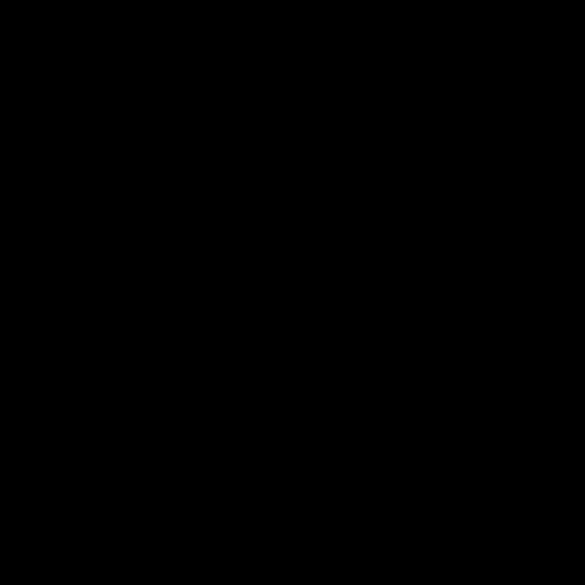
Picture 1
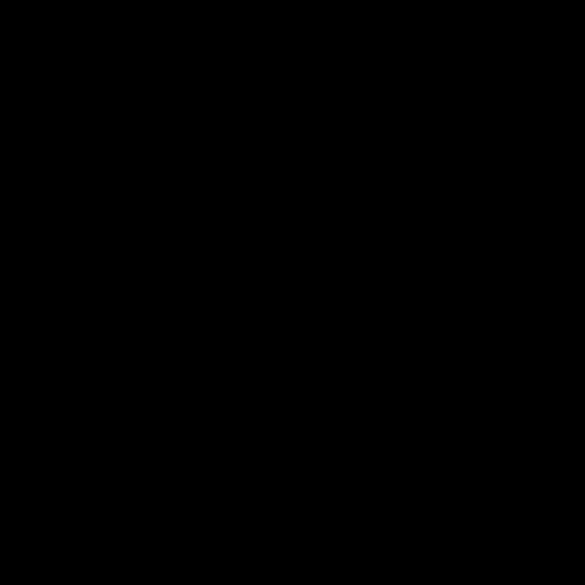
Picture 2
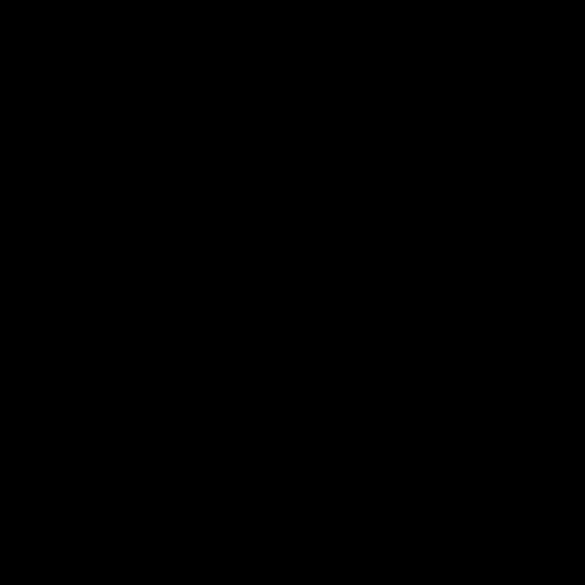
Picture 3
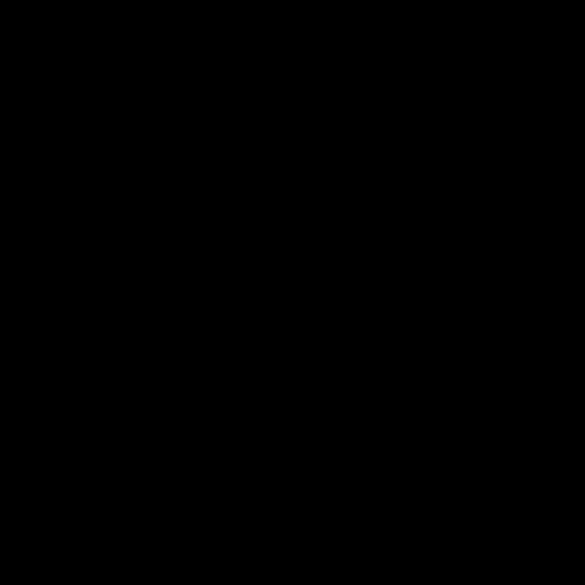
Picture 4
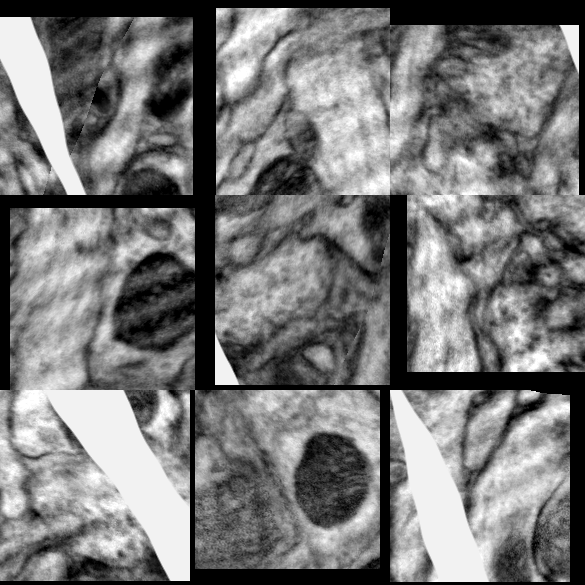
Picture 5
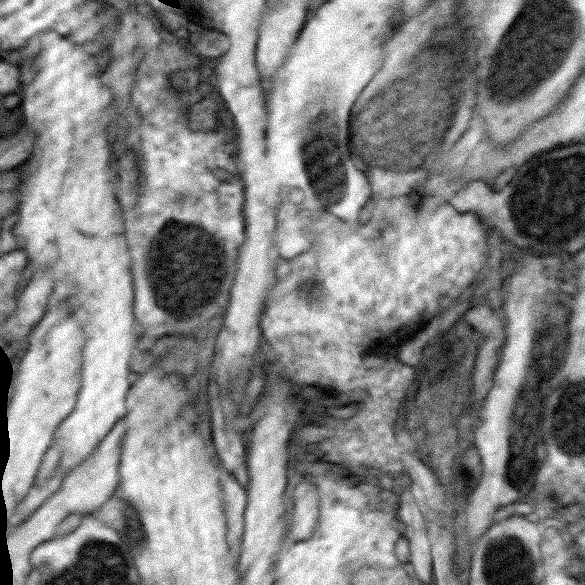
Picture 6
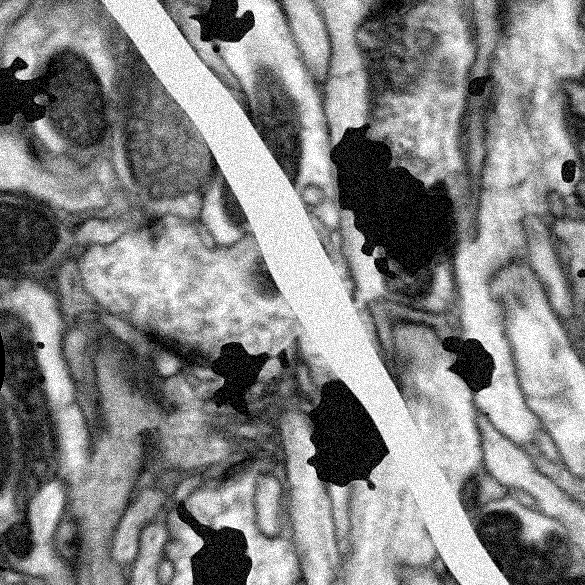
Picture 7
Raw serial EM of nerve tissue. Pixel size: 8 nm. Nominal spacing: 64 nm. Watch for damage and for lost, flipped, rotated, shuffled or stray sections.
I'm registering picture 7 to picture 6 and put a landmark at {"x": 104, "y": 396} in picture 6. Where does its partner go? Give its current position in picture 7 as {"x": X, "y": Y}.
{"x": 495, "y": 392}

